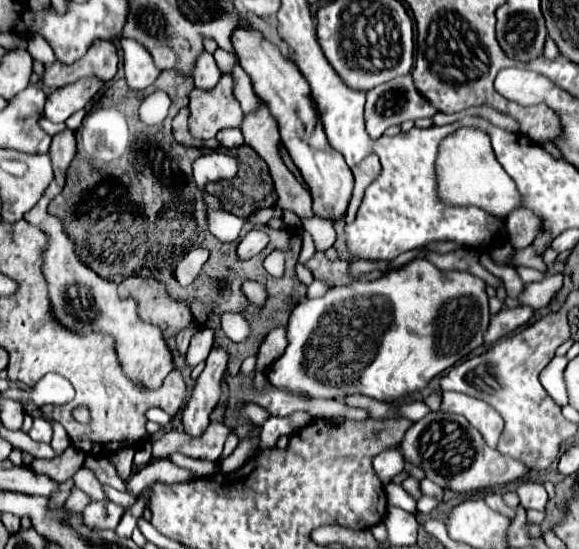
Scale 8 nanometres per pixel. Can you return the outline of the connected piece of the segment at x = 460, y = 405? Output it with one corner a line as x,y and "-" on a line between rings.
443,391
441,411
463,415
483,435
483,439
487,441
487,445
491,445
491,447
497,445
499,435
503,431
503,419
485,401
469,397
469,395
463,395
463,393

